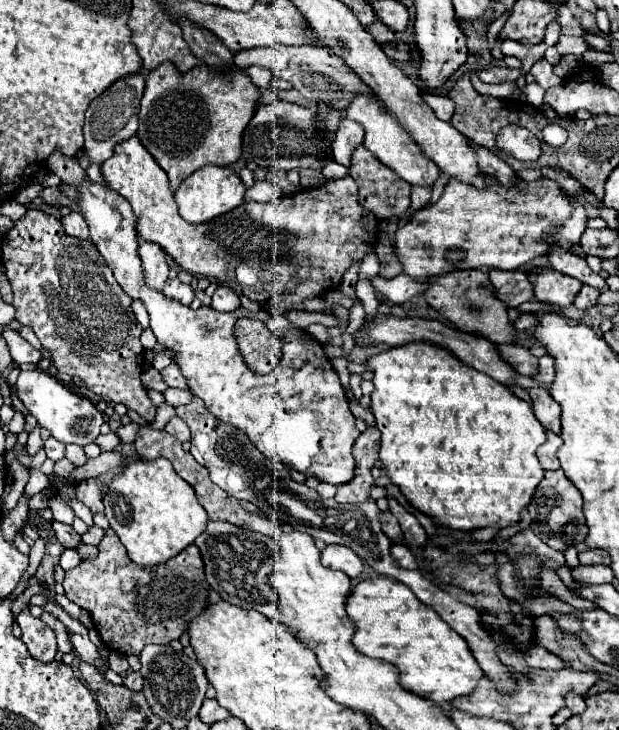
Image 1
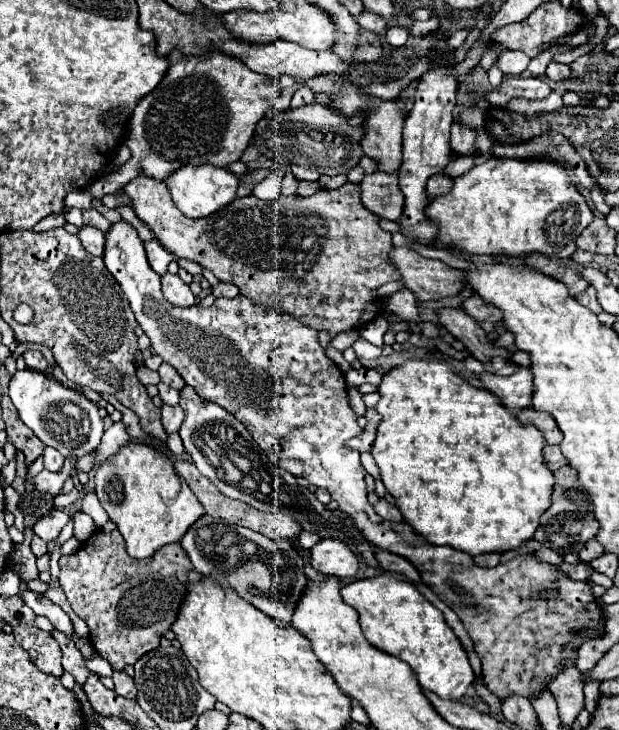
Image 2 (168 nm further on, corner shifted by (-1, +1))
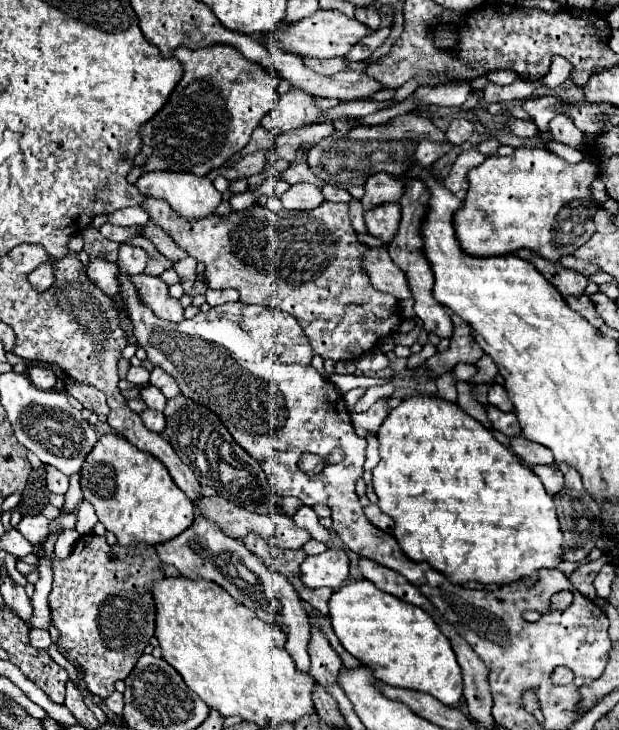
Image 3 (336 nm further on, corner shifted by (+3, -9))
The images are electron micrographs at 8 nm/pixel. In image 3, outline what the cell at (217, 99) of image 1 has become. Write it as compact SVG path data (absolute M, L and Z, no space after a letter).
M221 44L201 50L179 46L173 56L181 62L183 76L165 106L139 130L143 140L139 154L147 158L141 170L143 174L165 170L207 176L247 146L253 130L279 100L279 76Z

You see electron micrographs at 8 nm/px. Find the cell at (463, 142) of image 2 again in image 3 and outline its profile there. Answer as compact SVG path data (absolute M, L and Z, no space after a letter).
M453 120L445 132L445 140L451 146L459 146L467 138L471 138L471 132L473 132L473 124L469 120Z

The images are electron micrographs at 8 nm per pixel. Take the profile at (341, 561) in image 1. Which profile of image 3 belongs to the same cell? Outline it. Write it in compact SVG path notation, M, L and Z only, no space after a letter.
M327 548L323 554L307 556L301 564L301 580L309 588L341 588L349 578L349 558L343 550Z

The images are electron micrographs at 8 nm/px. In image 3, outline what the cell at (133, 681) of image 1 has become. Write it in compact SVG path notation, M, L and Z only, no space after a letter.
M113 692L107 698L107 708L111 712L115 712L115 714L123 714L123 706L125 706L125 702L123 702L123 694L121 692Z

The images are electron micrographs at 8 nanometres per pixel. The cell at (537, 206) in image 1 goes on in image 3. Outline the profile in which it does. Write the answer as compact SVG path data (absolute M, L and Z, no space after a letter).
M517 148L511 156L491 156L477 168L467 174L469 190L463 200L463 206L453 216L453 228L459 240L459 246L465 254L473 258L489 258L515 254L521 248L535 252L537 256L559 262L563 256L569 256L585 244L585 240L595 232L593 224L593 196L591 182L597 178L597 168L587 158L579 164L569 164L557 154L545 148Z

